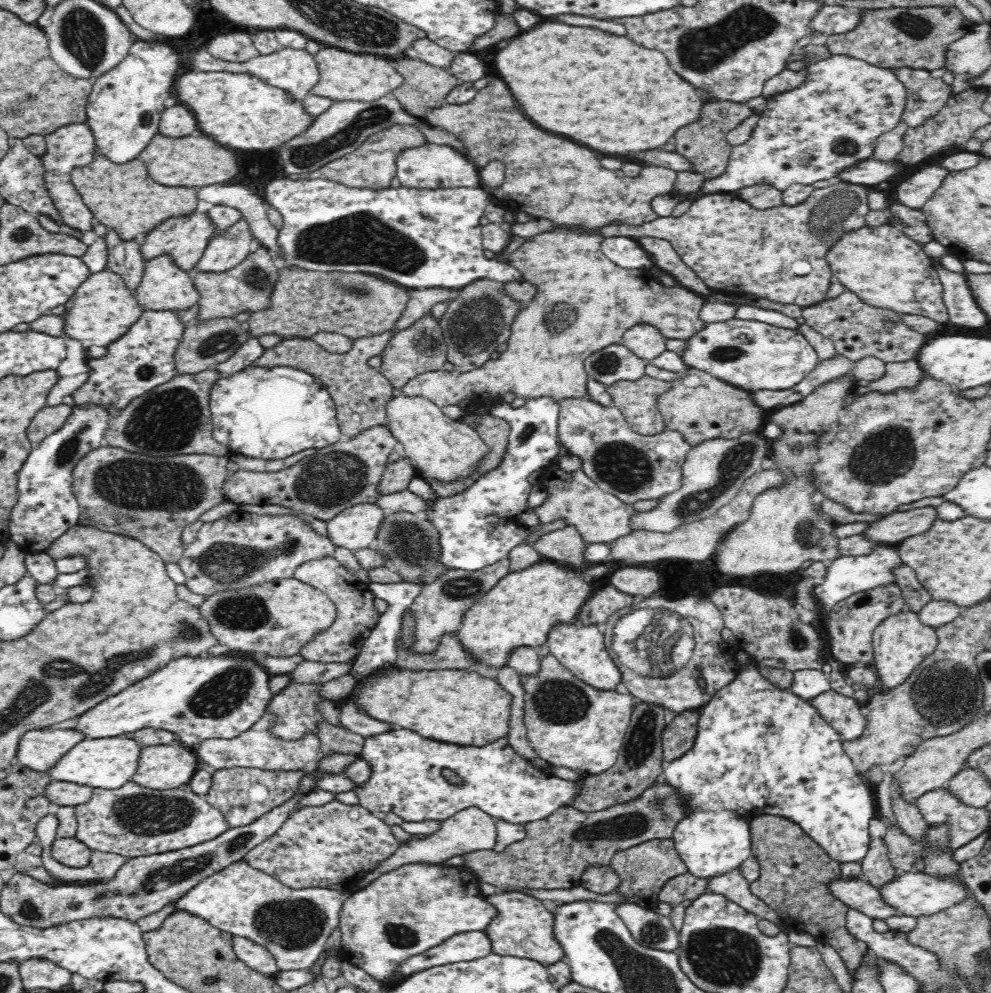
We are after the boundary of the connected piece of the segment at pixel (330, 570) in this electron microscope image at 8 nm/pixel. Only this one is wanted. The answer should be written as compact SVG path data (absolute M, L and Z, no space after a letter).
M335 558L308 562L296 570L293 578L324 591L337 608L337 617L333 625L329 629L316 633L315 637L301 648L301 655L305 660L316 660L316 662L346 662L355 659L364 639L368 638L370 631L379 621L373 605L376 598L370 591L368 583L360 579L352 579L346 567Z

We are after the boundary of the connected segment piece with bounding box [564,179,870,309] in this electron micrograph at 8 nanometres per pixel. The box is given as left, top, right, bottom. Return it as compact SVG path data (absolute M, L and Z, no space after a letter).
M836 179L830 183L831 185L824 188L814 189L804 202L792 206L784 204L760 210L750 206L736 194L706 194L699 196L685 213L677 217L671 214L657 217L656 220L640 226L608 225L588 230L584 226L570 224L564 229L577 234L600 235L603 238L628 237L637 240L640 236L651 236L668 240L682 261L692 268L711 292L734 297L752 295L774 303L798 305L804 309L827 300L828 290L834 280L827 261L827 252L844 233L866 225L865 216L869 211L866 201L869 186L850 185Z

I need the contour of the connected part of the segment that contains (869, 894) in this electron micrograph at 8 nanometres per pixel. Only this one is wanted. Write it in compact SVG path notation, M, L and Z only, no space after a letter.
M840 876L828 882L829 892L850 909L856 909L871 919L884 919L897 914L896 909L883 902L883 897L865 877Z

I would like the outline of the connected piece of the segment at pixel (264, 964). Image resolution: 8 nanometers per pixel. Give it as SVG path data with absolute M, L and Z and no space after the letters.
M234 937L233 947L236 956L251 969L274 976L279 971L274 955L265 946L249 938Z

